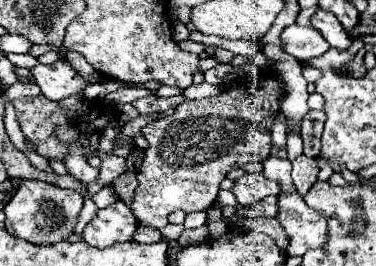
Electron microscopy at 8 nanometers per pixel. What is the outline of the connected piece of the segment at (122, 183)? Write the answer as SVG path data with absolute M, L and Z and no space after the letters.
M124 172L124 174L118 176L112 184L114 184L114 190L116 190L116 194L120 196L120 200L130 206L130 204L132 204L132 198L134 198L134 188L138 186L136 174L134 174L134 172Z

